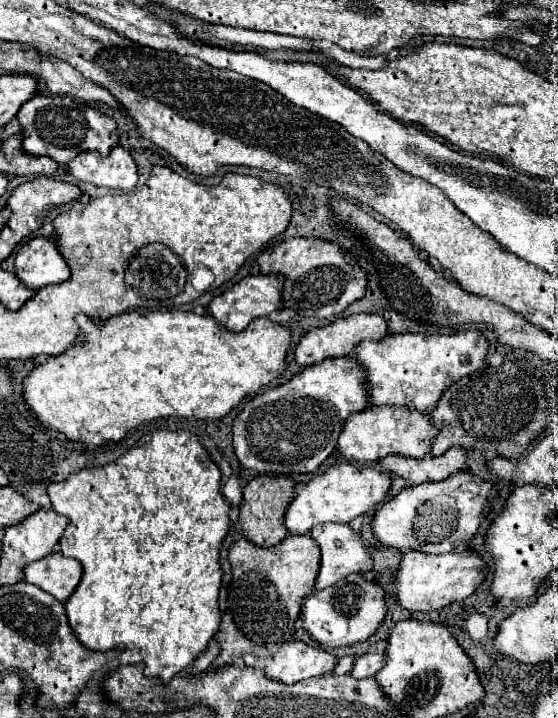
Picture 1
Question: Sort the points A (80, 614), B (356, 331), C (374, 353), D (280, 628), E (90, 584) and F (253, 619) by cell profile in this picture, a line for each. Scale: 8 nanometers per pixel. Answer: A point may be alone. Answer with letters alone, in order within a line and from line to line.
A E
B
C
D F

